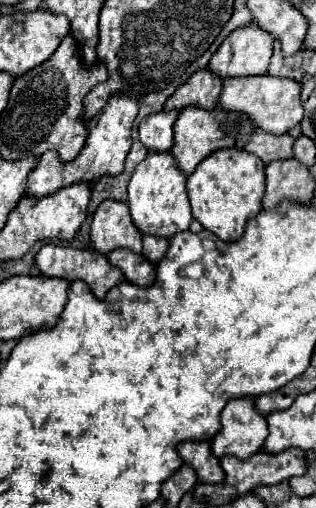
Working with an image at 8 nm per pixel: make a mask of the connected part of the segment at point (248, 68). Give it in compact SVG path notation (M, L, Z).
M255 21L237 27L215 51L209 61L209 71L227 77L247 77L267 73L273 55L273 35L261 29Z

